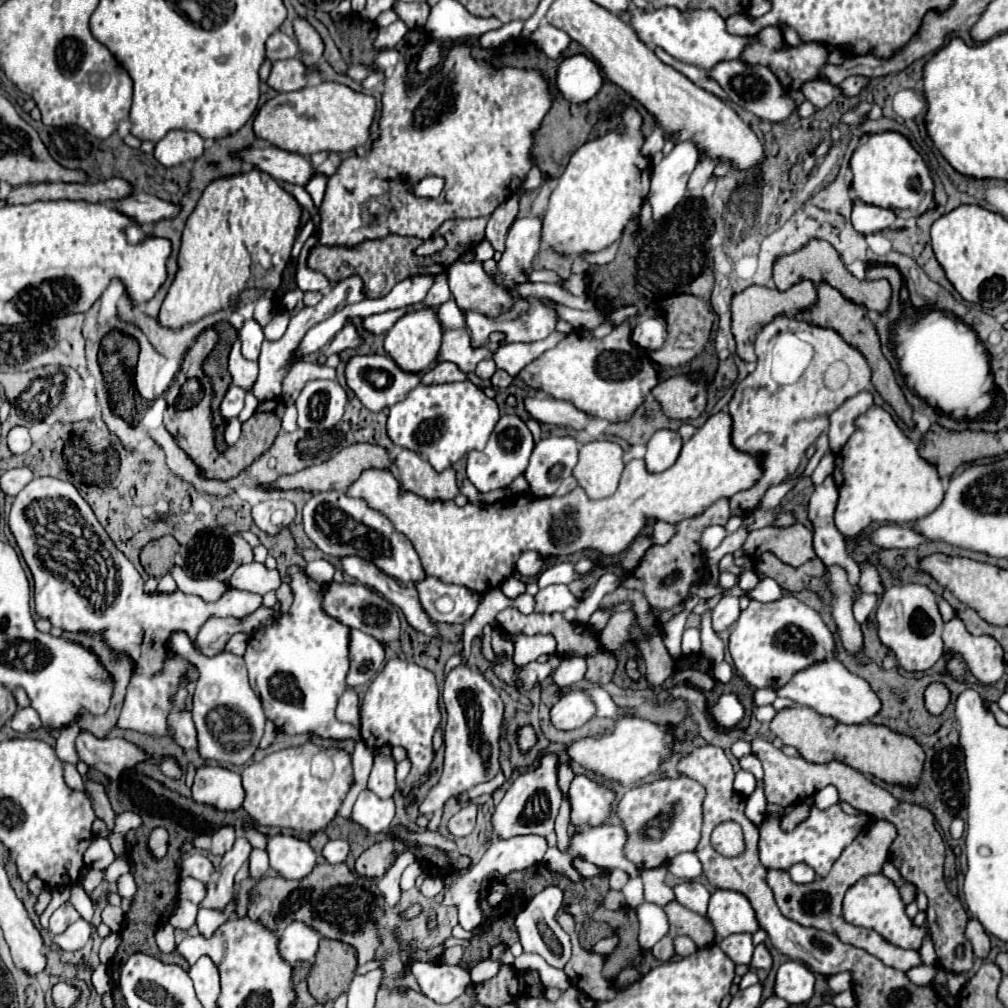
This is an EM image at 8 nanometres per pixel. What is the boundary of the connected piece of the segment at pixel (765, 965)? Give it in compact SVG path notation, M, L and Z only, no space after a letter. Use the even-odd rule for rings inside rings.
M761 943L755 947L755 953L753 953L753 959L751 959L751 967L753 969L771 969L771 953L767 951L767 947Z

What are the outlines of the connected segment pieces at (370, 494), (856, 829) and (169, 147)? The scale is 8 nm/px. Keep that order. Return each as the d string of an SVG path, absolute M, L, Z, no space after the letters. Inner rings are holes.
M719 411L711 415L707 423L699 427L697 433L687 443L683 443L681 455L673 463L673 467L669 467L663 473L649 473L645 469L643 459L629 461L625 465L617 491L611 497L597 499L597 501L589 499L581 487L575 487L571 493L561 495L561 497L537 499L537 497L527 497L527 495L517 493L491 505L467 503L459 507L455 505L455 501L429 503L429 499L421 499L421 495L413 495L411 491L401 491L401 483L397 483L397 475L383 469L363 471L361 477L349 487L349 495L367 501L369 507L387 515L395 523L395 529L409 537L427 575L433 575L443 583L465 585L475 593L487 593L491 589L501 587L501 583L505 583L505 579L509 579L515 573L515 563L519 555L525 551L537 551L541 557L549 557L549 555L571 555L583 549L595 549L603 555L613 557L629 549L629 543L633 543L633 539L643 531L649 519L679 523L687 517L701 515L717 499L721 497L729 499L731 495L749 489L759 477L761 477L759 459L743 451L737 451L731 445L731 419L725 411Z
M839 803L831 805L827 809L819 809L819 807L811 807L809 817L805 821L801 821L793 831L783 831L781 829L781 817L765 817L757 829L759 829L759 857L761 863L767 869L783 869L787 871L791 865L797 863L807 863L809 867L815 869L815 873L819 877L825 877L833 863L839 859L841 851L867 827L869 817L855 817L855 815L847 815Z
M169 131L161 141L155 143L155 159L173 167L203 155L203 139L193 131Z

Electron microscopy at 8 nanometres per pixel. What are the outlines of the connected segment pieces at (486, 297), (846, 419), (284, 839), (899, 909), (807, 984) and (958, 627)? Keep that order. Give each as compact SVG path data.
M489 241L481 243L481 253L473 263L453 263L447 271L449 289L459 305L465 311L481 311L481 315L497 315L505 303L509 303L509 295L493 283L493 277L483 269L483 263L493 257L493 247Z
M863 391L863 393L857 393L855 397L847 399L839 409L835 409L829 415L829 431L827 431L827 435L829 435L831 453L841 451L841 447L847 443L851 433L857 429L857 425L855 425L857 417L863 415L871 405L873 405L871 393Z
M283 833L267 837L267 853L271 867L285 879L303 879L317 859L307 841Z
M883 873L865 875L865 879L859 879L853 887L849 887L849 891L845 893L845 899L843 899L843 915L851 925L875 929L889 943L903 947L903 949L919 951L925 941L925 935L929 935L925 925L915 925L913 919L907 917L905 903L901 903L901 895L897 891L897 885L889 877L885 877Z
M785 961L777 969L775 995L787 999L791 1005L801 1005L813 997L815 975L801 961Z
M953 617L951 621L945 623L943 641L945 641L945 653L949 649L961 653L967 661L971 675L975 675L981 683L995 683L1003 677L1005 673L1003 649L989 635L975 637L965 629L961 619Z

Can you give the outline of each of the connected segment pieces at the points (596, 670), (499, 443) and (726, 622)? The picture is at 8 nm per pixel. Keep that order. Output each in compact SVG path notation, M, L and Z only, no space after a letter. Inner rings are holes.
M601 649L595 657L587 659L585 679L591 683L609 683L615 667L617 667L617 661L613 659L613 655L607 649Z
M503 415L499 419L499 423L495 425L485 449L469 453L469 457L467 457L467 479L483 493L503 489L509 483L513 483L513 479L517 479L519 475L525 473L533 447L535 447L533 435L527 429L525 421L517 415Z
M725 595L717 607L713 609L713 629L719 633L727 627L731 627L739 619L739 597L735 595Z

